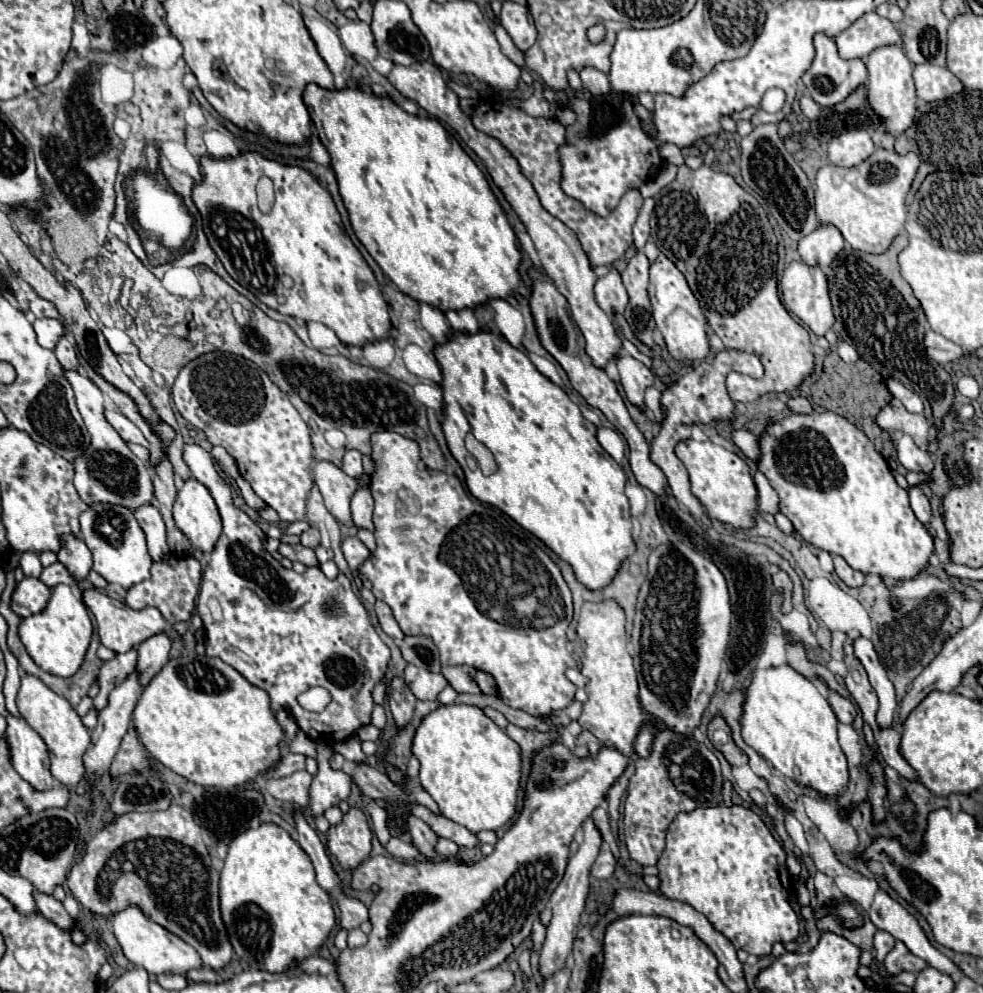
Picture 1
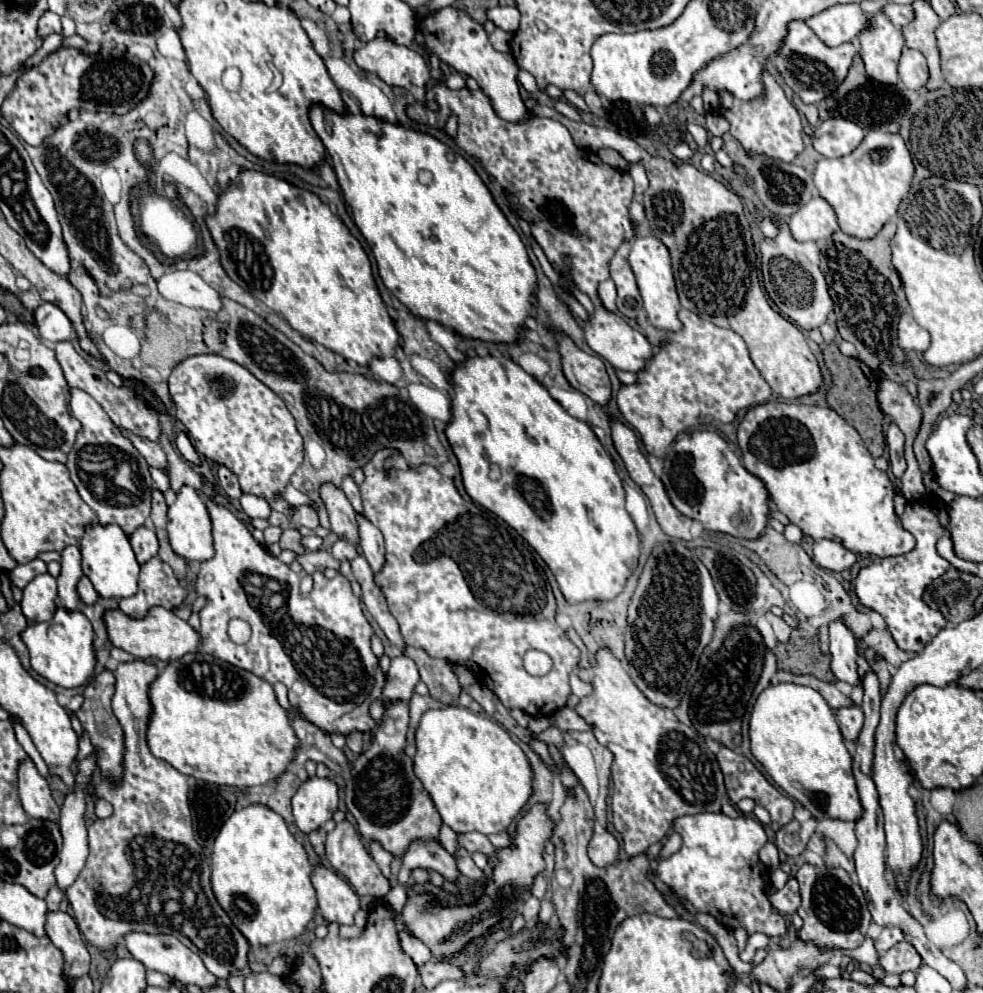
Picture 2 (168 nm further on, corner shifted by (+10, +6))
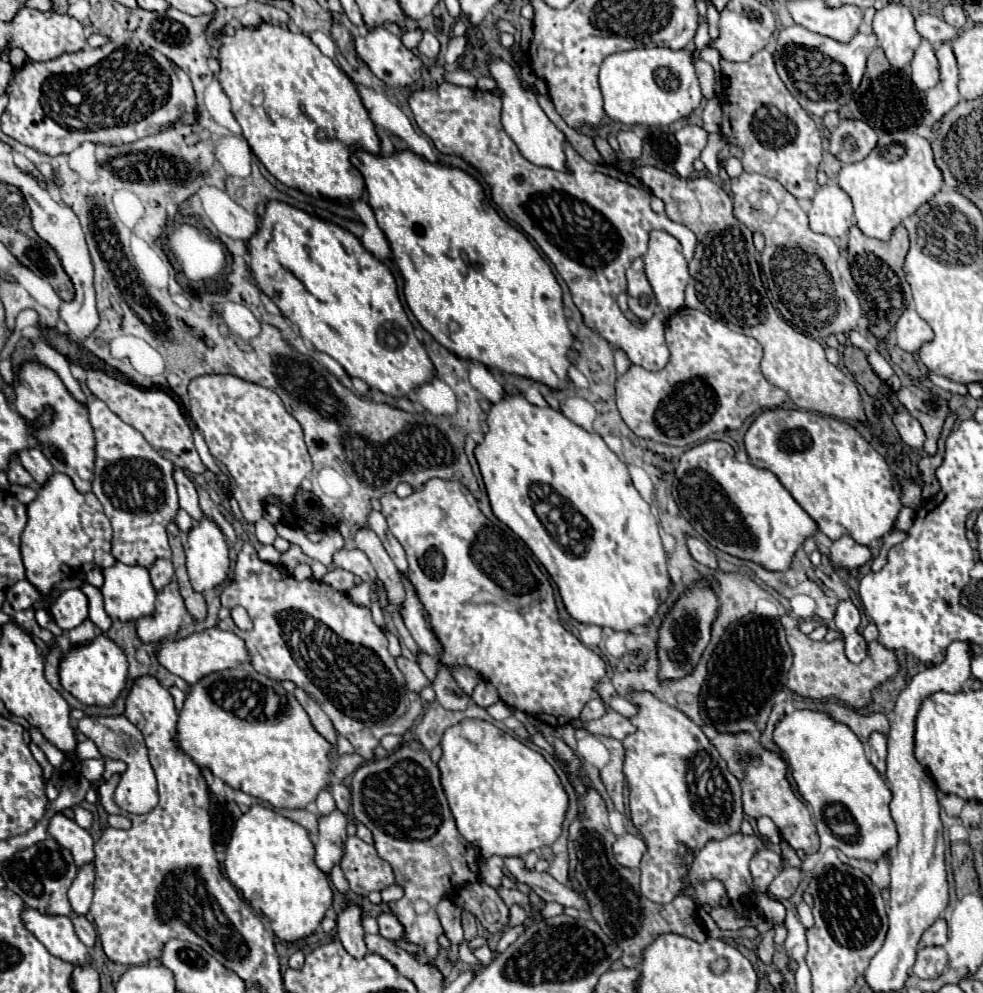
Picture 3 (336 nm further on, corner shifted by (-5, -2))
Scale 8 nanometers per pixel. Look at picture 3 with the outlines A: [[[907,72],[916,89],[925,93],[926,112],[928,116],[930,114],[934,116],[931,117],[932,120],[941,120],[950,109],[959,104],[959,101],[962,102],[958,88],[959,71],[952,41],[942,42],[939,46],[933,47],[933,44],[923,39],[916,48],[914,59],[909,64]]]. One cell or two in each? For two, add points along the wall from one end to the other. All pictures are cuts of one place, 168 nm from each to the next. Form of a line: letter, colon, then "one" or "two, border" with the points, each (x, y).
A: two, border (935, 47), (933, 52), (938, 63), (938, 81), (924, 92)

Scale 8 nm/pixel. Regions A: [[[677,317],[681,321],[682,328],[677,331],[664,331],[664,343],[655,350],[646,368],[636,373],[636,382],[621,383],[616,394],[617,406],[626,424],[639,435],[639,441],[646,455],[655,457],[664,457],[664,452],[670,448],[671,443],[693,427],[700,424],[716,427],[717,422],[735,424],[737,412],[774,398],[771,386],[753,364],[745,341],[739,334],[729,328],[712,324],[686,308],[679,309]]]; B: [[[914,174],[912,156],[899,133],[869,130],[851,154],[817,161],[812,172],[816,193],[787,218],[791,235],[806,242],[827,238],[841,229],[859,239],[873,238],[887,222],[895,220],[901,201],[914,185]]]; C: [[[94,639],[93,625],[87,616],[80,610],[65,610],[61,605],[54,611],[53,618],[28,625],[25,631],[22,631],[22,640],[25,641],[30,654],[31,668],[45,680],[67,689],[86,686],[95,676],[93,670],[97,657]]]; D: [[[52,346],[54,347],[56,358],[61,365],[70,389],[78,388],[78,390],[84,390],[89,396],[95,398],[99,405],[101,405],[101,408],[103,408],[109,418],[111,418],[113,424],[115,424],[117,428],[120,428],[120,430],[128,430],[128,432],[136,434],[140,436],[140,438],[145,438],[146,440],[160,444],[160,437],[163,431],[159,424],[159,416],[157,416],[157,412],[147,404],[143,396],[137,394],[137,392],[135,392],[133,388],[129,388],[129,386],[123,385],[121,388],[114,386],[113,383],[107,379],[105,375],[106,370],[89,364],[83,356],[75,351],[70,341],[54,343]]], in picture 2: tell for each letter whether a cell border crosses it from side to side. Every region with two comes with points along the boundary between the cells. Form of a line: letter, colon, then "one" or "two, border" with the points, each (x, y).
A: one
B: two, border (816, 193), (830, 205), (836, 215), (837, 225), (840, 228)
C: one
D: one

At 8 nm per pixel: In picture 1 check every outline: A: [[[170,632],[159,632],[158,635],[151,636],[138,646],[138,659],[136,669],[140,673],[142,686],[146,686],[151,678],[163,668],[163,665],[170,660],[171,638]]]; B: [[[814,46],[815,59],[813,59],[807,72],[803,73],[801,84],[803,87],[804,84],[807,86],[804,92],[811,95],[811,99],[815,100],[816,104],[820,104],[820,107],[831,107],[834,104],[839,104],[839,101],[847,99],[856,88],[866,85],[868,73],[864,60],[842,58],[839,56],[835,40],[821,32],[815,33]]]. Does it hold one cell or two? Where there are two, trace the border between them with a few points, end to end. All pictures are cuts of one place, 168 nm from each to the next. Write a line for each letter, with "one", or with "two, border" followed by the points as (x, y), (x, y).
A: one
B: one

